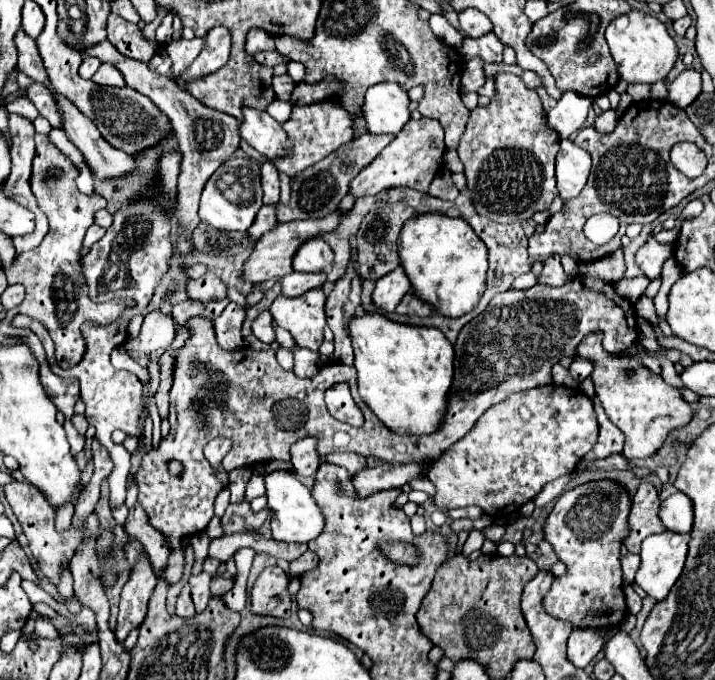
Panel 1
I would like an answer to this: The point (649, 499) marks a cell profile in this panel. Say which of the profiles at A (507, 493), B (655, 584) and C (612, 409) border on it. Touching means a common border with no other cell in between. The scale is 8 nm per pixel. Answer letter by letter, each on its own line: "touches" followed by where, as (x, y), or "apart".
A: apart
B: touches (647, 537)
C: apart

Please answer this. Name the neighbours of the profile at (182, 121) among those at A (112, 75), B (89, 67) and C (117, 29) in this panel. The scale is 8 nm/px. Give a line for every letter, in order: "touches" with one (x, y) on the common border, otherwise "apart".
A: touches (118, 71)
B: touches (94, 57)
C: touches (122, 53)

